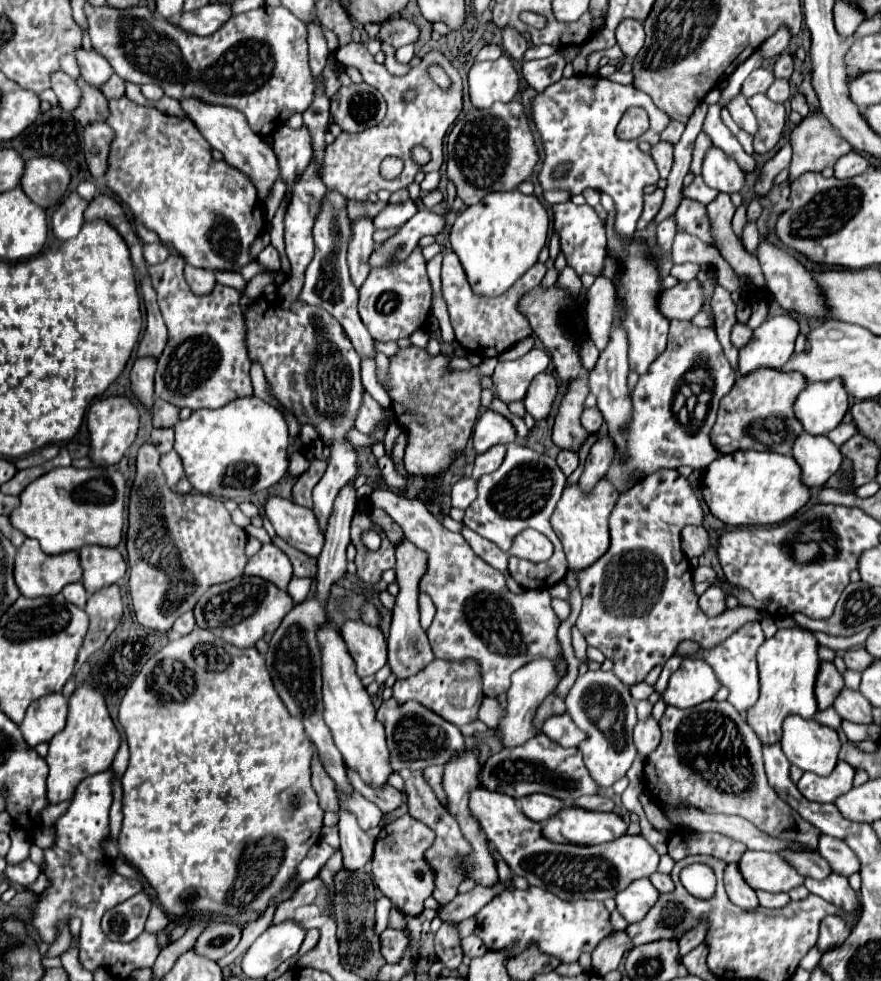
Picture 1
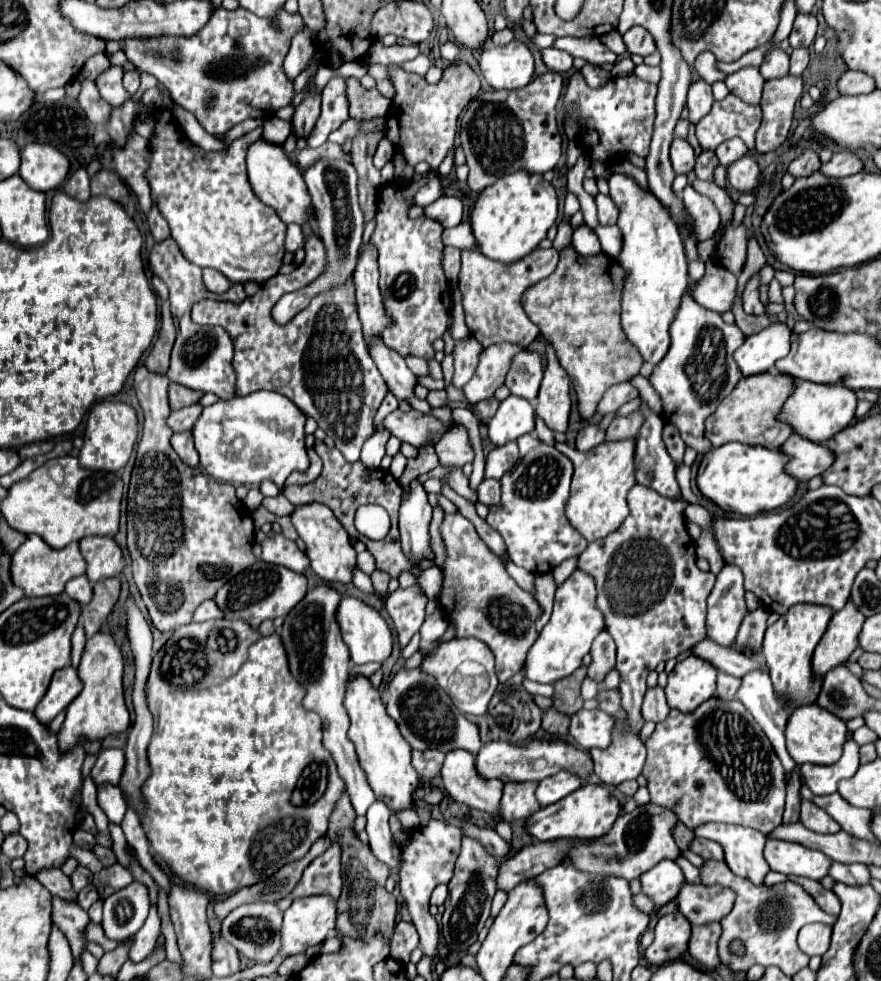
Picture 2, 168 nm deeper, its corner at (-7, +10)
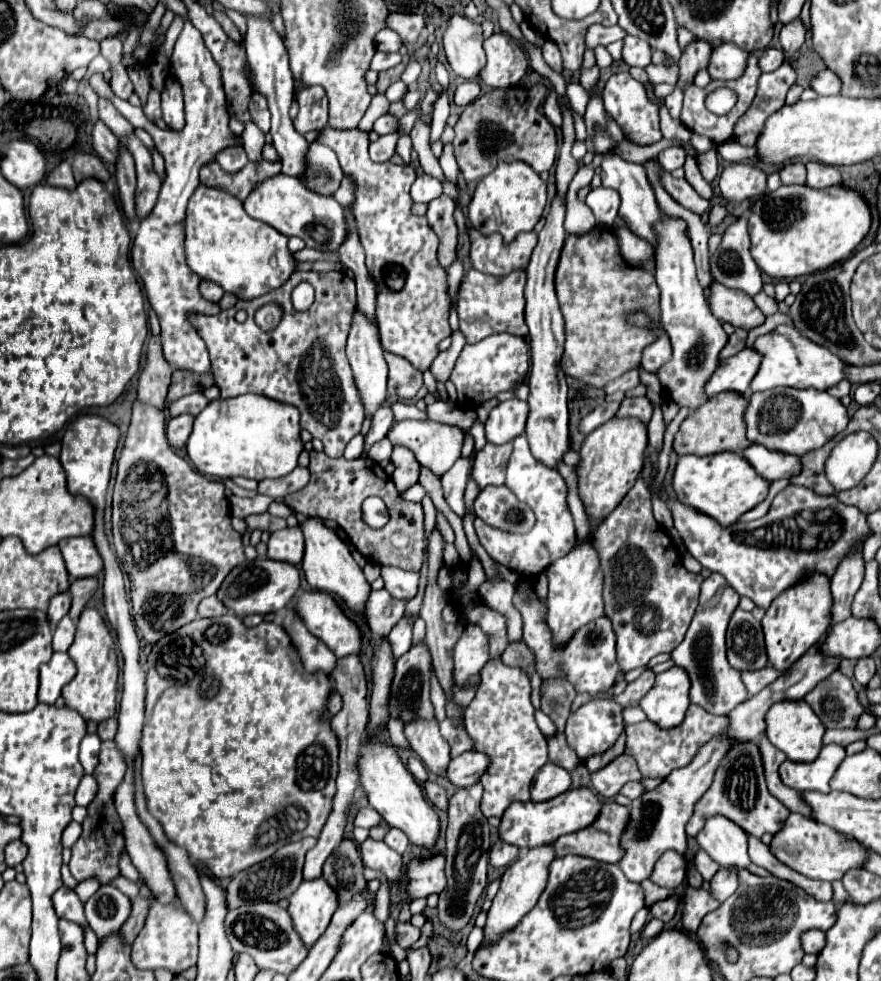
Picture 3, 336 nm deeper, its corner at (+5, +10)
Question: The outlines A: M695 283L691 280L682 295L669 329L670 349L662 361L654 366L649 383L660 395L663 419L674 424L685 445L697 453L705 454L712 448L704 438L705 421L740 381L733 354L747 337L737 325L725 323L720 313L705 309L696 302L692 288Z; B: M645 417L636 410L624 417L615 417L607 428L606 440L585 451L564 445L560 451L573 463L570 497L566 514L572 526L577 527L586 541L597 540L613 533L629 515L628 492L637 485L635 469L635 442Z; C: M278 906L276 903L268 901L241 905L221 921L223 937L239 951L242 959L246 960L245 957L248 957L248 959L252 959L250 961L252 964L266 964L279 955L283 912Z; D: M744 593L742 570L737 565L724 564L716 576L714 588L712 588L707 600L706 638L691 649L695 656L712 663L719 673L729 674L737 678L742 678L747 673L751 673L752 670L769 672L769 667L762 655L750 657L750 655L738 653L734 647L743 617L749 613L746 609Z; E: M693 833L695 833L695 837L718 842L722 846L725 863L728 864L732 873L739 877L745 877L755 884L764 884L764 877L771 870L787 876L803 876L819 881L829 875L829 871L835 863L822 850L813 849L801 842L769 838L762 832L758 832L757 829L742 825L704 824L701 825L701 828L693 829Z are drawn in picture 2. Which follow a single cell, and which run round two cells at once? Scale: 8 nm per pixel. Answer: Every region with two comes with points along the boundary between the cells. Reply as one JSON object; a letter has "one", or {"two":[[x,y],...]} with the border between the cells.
{"A":"one","B":{"two":[[636,437],[620,439],[604,440]]},"C":"one","D":{"two":[[706,638],[722,646],[733,647]]},"E":{"two":[[768,837],[765,840],[762,853],[771,869]]}}

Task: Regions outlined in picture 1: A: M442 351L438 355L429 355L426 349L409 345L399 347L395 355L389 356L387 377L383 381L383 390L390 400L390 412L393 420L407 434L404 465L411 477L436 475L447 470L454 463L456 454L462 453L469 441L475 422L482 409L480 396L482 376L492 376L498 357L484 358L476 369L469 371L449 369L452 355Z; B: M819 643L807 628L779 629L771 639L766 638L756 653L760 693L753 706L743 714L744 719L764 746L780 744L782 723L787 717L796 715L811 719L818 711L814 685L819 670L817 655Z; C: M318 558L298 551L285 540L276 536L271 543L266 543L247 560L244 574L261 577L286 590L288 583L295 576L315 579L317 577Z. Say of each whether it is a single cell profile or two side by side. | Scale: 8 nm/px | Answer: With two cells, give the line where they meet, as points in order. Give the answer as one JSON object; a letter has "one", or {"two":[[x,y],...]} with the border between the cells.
{"A":"one","B":"one","C":{"two":[[272,543],[276,544],[286,554],[294,574]]}}

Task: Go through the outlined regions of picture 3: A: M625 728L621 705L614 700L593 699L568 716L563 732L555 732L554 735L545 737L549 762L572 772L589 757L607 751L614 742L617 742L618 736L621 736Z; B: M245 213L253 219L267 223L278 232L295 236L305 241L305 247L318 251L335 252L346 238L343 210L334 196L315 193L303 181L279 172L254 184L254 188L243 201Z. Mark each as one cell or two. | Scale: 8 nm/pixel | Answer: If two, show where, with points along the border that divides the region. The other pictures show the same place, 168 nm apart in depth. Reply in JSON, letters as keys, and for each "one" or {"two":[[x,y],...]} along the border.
{"A":{"two":[[563,731],[568,746],[582,762]]},"B":"one"}

